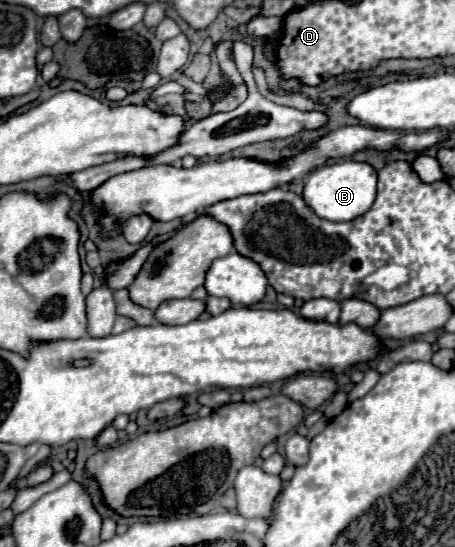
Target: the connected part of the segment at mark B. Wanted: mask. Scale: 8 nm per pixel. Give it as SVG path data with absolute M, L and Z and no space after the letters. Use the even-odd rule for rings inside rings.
M352 160L322 166L306 178L302 196L306 204L324 220L332 220L332 222L354 220L356 216L368 212L368 208L376 200L376 170L370 164L352 162Z

